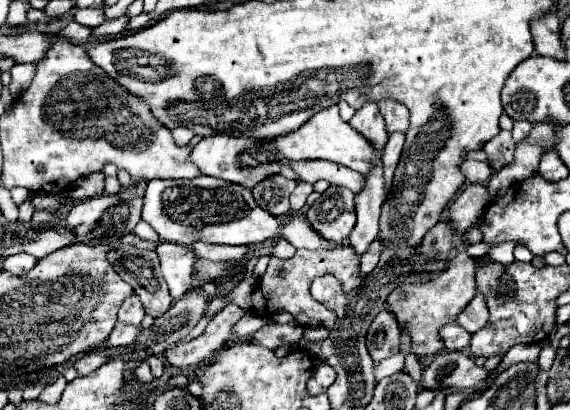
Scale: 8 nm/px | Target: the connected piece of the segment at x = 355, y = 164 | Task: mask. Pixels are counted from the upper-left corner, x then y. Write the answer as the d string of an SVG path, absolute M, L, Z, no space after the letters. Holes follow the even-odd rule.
M332 105L332 107L318 111L298 131L294 131L286 137L278 137L272 141L256 141L256 139L214 135L214 137L202 139L190 153L190 161L200 169L202 175L218 177L228 183L240 183L248 189L252 189L256 183L260 183L266 175L272 175L268 171L266 173L262 171L264 165L270 167L276 161L284 163L284 161L292 161L292 159L294 161L298 161L298 159L326 159L326 161L346 165L348 169L366 175L376 165L378 151L374 149L374 145L370 145L370 141L360 137L360 133L354 131L354 127L350 123L342 121L338 115L338 107ZM256 167L260 169L260 173Z

